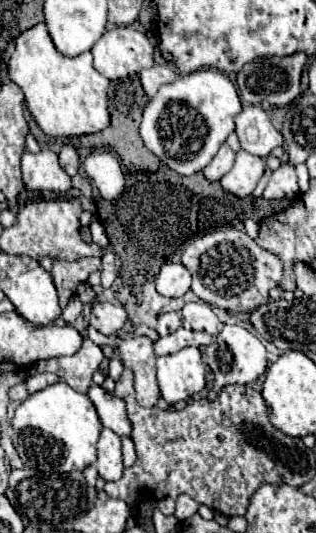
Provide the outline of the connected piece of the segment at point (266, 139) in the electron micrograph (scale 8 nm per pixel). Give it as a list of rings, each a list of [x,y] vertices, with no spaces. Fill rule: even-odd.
[[[259,105],[245,107],[235,117],[235,125],[237,125],[235,131],[239,135],[241,149],[245,149],[251,155],[267,157],[275,147],[283,143],[281,133],[273,127],[271,119]]]

